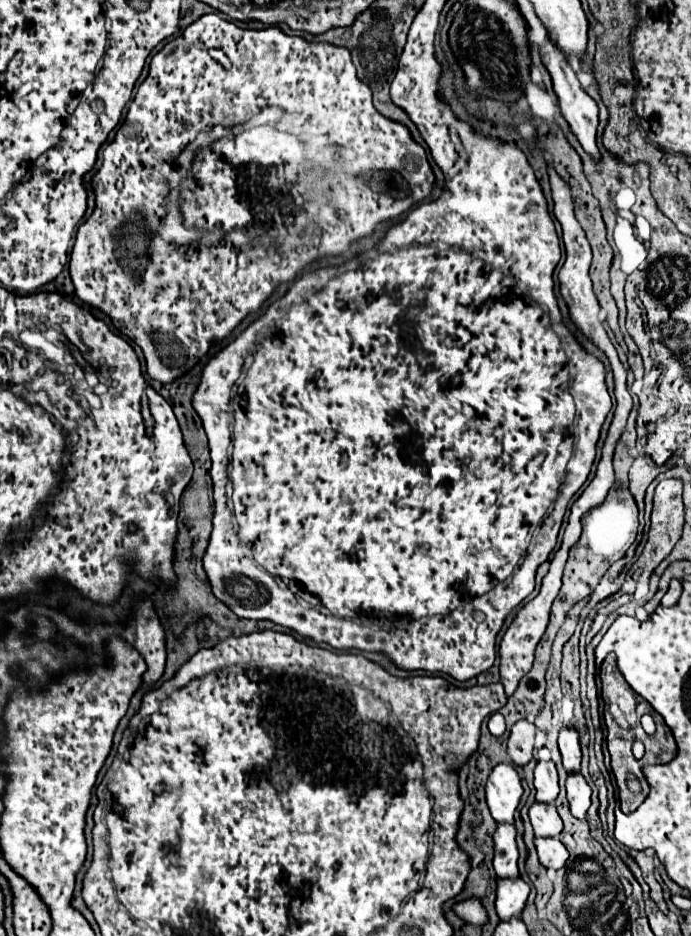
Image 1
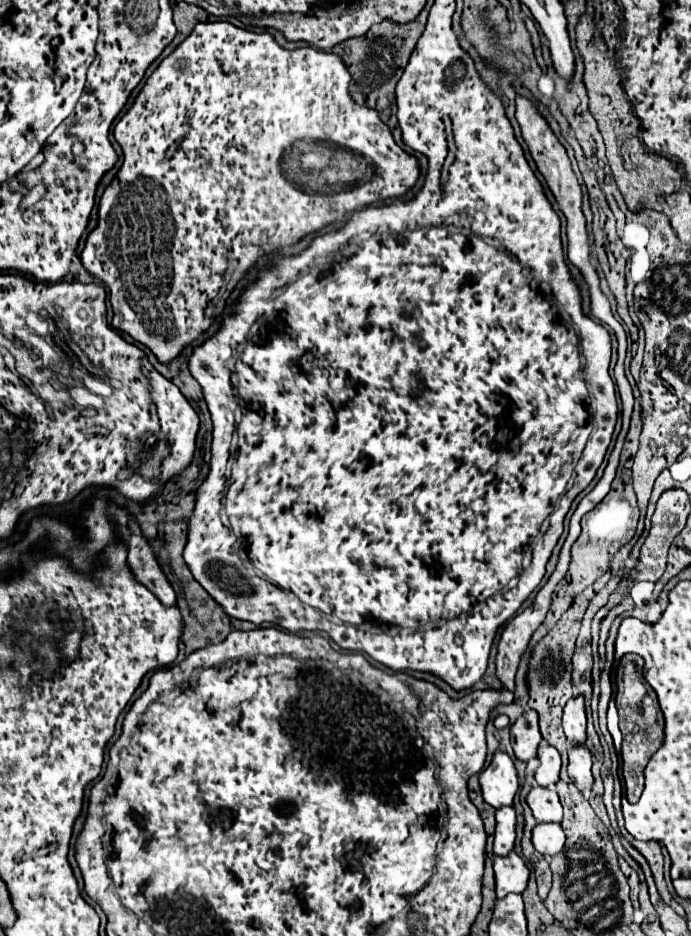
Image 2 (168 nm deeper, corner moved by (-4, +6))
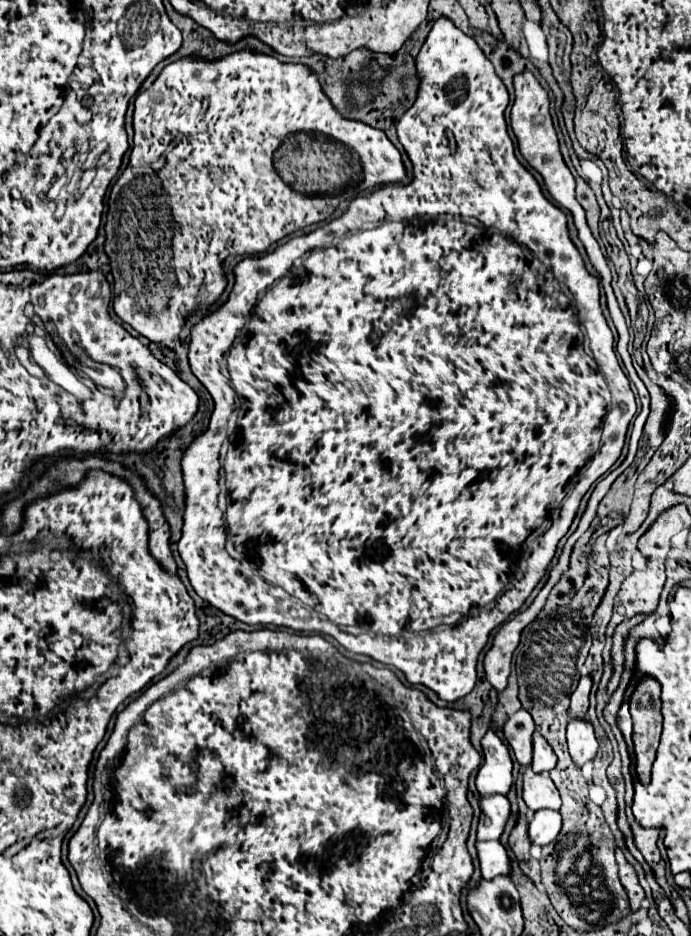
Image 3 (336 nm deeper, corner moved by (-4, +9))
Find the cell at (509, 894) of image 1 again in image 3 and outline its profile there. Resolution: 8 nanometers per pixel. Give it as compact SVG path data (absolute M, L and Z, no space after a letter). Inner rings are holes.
M498 840L476 842L480 872L484 880L492 880L498 874L510 874L510 860L504 846Z

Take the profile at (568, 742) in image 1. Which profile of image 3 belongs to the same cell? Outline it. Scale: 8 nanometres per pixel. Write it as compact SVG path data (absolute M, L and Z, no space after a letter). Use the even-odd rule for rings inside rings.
M586 674L580 678L580 684L578 688L574 690L572 694L572 704L570 704L570 716L578 716L578 718L586 718L586 712L588 712L588 706L590 706L590 688L592 688L592 676Z

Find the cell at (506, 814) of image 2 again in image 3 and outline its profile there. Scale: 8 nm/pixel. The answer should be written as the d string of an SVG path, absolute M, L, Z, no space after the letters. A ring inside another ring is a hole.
M502 794L480 796L480 822L478 840L498 840L510 814L510 802Z

